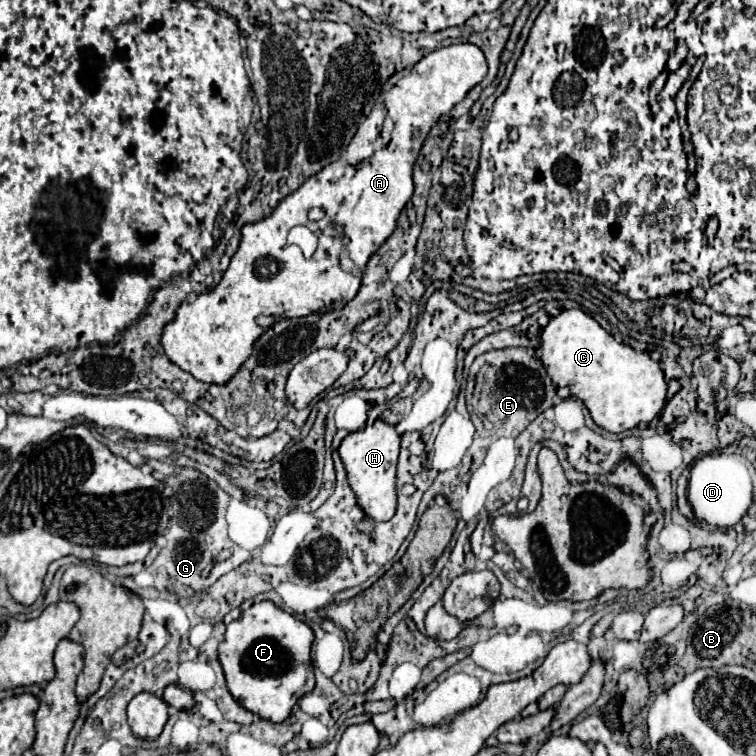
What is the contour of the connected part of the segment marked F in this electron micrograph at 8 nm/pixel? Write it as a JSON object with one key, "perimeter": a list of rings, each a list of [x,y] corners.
{"perimeter":[[[272,601],[254,603],[250,609],[242,611],[242,615],[228,625],[226,637],[218,649],[226,683],[234,699],[254,715],[282,723],[298,699],[314,689],[310,659],[312,641],[312,629]]]}

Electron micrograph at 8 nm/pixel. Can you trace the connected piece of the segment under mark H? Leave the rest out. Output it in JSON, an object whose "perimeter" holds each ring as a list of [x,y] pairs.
{"perimeter":[[[382,419],[366,425],[360,431],[348,433],[338,447],[340,459],[344,463],[348,485],[352,487],[358,505],[374,521],[388,521],[396,513],[396,463],[400,451],[400,435],[396,429]]]}

